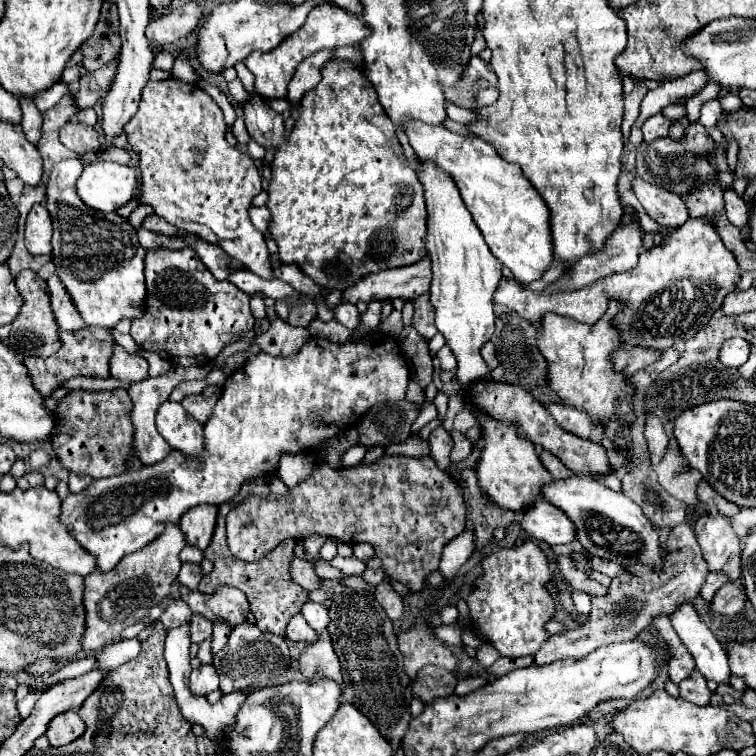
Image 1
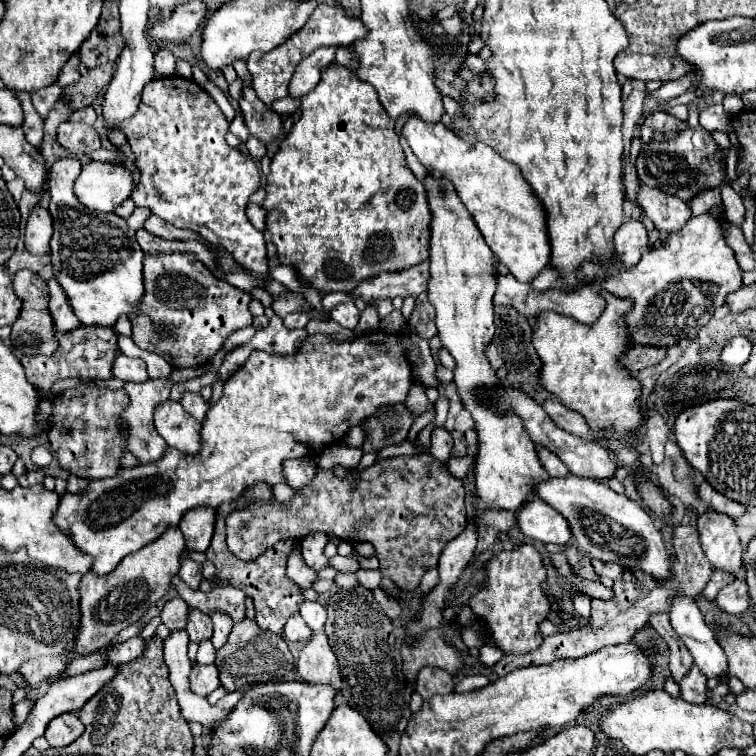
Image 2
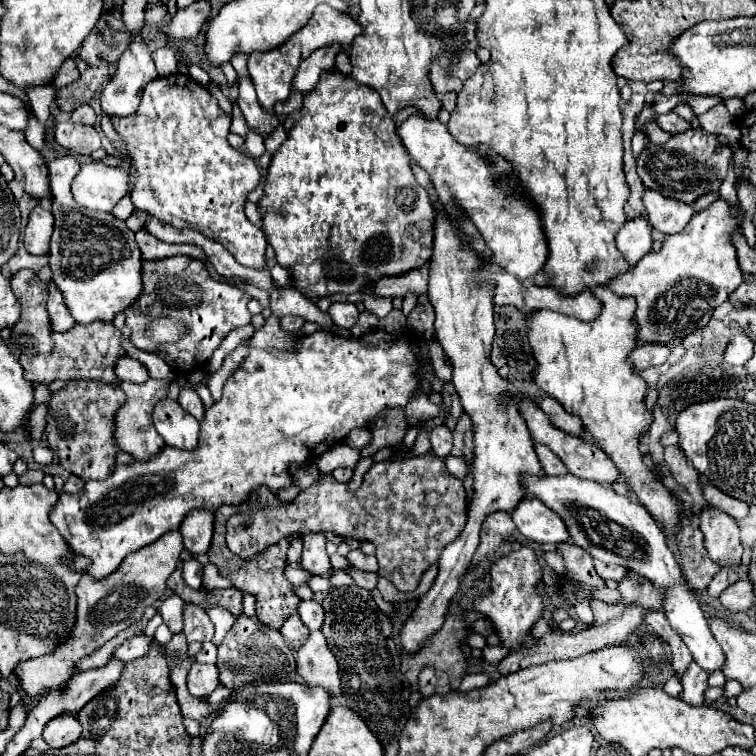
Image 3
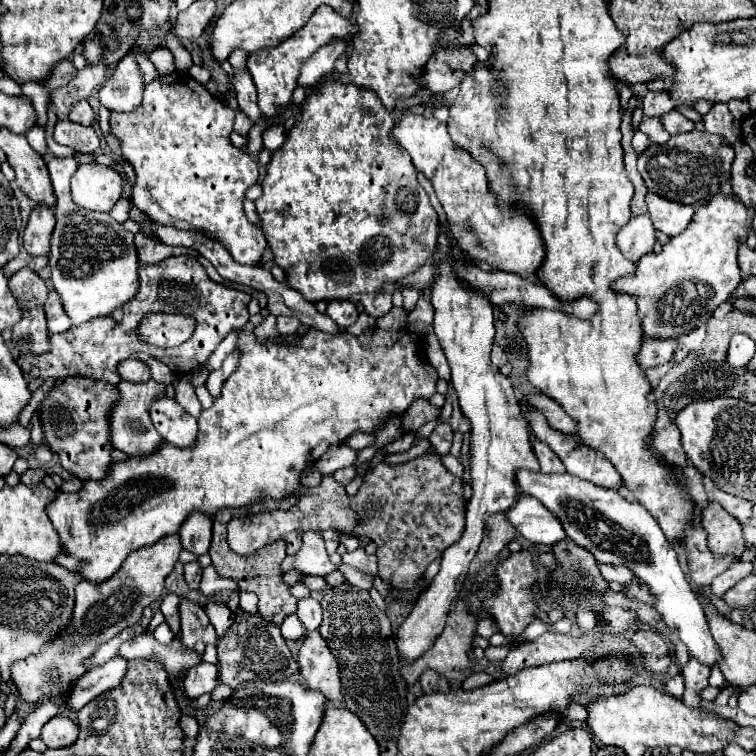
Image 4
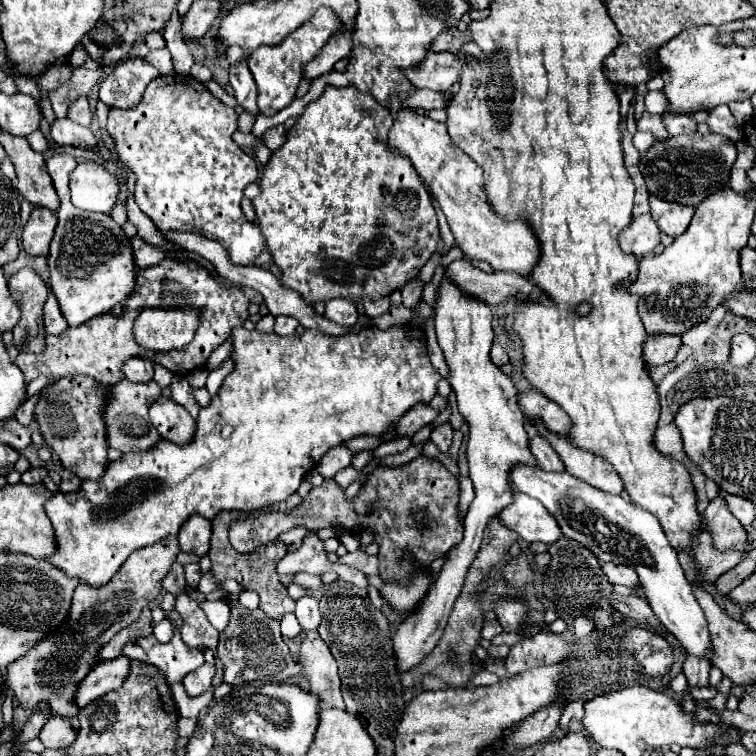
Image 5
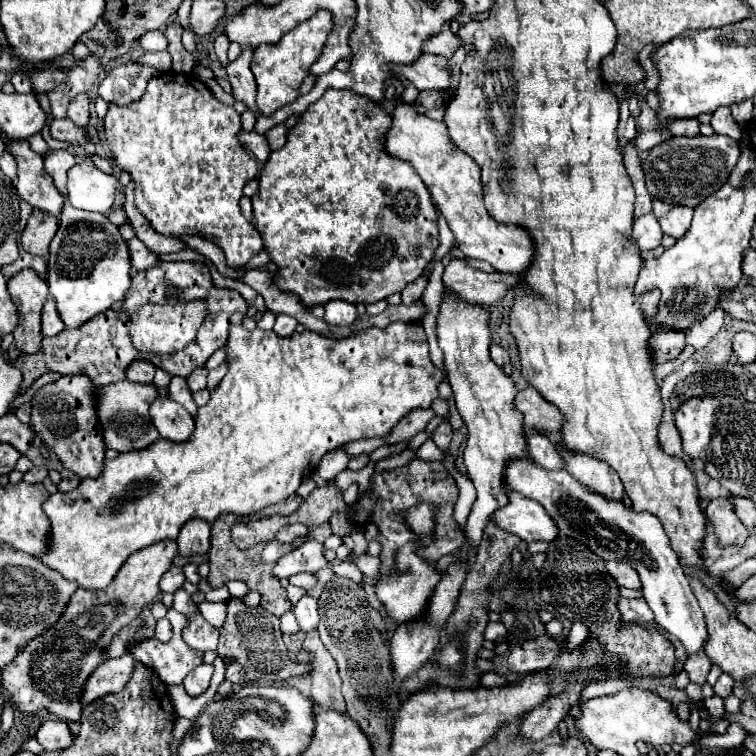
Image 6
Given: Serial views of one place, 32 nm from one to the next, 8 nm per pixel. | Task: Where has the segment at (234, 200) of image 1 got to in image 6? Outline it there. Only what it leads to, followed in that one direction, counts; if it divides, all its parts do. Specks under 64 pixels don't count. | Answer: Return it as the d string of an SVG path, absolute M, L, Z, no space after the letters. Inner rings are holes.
M184 74L154 76L140 100L126 106L110 104L104 118L104 136L108 140L112 160L134 180L136 208L142 212L148 224L164 236L214 236L210 238L210 242L222 248L226 264L230 268L242 268L264 248L258 230L242 216L238 206L244 184L258 174L258 162L246 154L244 146L238 140L240 132L240 114L232 106L222 104L204 86L204 82Z

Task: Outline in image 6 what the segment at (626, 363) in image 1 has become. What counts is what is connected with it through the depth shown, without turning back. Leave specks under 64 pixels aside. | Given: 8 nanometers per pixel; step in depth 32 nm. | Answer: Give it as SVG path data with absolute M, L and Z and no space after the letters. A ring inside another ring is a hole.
M660 326L660 328L654 328L654 330L656 330L652 334L654 364L662 364L662 362L678 358L678 354L686 346L686 330L670 328L670 326Z

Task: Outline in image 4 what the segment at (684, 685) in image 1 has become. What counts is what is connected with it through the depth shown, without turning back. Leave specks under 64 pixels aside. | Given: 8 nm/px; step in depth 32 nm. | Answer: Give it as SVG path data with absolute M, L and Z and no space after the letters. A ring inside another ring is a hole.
M692 658L692 660L688 660L688 662L682 666L682 674L684 674L684 682L686 682L686 690L684 690L682 702L684 702L688 708L698 708L698 706L700 706L700 696L698 696L698 692L708 686L710 670L708 670L706 664L702 664L702 662L698 662L696 658Z

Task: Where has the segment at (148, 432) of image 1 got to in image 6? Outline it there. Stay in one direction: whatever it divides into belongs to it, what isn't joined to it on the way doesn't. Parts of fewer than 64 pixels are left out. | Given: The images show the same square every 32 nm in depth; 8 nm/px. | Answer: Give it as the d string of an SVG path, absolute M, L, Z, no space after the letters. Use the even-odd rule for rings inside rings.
M116 382L94 390L96 400L96 416L102 428L102 436L106 442L106 448L114 448L118 452L128 450L142 450L154 440L160 438L158 430L154 428L148 408L158 398L158 388L154 384L138 384L138 382Z

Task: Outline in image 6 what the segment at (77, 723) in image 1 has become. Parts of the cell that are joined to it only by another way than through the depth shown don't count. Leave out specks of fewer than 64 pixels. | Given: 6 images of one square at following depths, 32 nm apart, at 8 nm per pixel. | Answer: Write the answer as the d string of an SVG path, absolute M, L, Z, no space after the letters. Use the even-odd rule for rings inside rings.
M48 720L36 732L36 740L44 750L64 750L72 744L72 732L62 720Z

